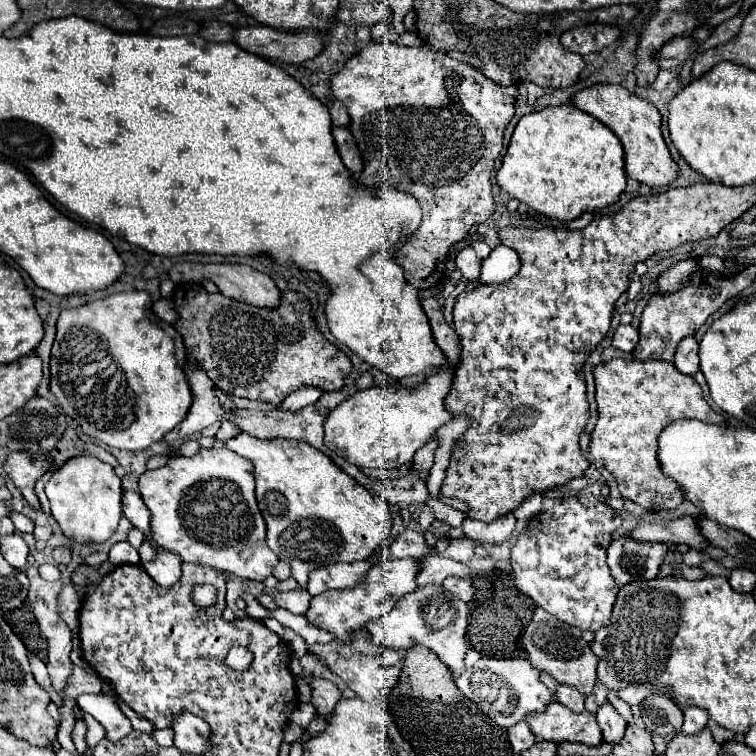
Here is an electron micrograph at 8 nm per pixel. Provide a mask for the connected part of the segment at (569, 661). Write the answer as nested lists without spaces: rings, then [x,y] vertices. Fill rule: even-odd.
[[[536,608],[532,622],[528,624],[524,632],[524,648],[528,652],[528,660],[534,668],[550,672],[558,682],[578,688],[582,694],[590,694],[596,682],[596,666],[598,656],[590,650],[588,642],[582,640],[582,632],[574,626],[568,626],[548,614],[542,608]],[[556,632],[568,632],[568,634],[556,634]]]

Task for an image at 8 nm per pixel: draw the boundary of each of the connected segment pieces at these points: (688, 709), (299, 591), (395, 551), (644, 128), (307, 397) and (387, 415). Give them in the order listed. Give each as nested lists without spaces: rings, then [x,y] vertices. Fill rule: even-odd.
[[[684,706],[684,724],[682,724],[682,732],[686,734],[696,734],[702,730],[702,726],[706,726],[708,722],[708,712],[702,708],[694,708],[694,706]]]
[[[296,588],[290,592],[278,592],[272,596],[278,608],[286,608],[292,614],[306,614],[312,596],[304,588]]]
[[[404,530],[392,544],[390,552],[394,558],[420,558],[426,556],[426,540],[416,530]]]
[[[592,86],[586,90],[580,90],[572,100],[580,110],[592,114],[600,122],[604,122],[622,142],[626,152],[626,174],[628,178],[634,178],[650,188],[662,188],[670,186],[678,178],[678,164],[672,160],[670,150],[662,138],[662,116],[658,108],[636,94],[628,92],[622,86]]]
[[[310,386],[310,388],[298,388],[296,392],[290,394],[290,398],[286,398],[286,400],[282,402],[280,410],[294,410],[294,412],[296,412],[296,410],[308,406],[308,404],[314,404],[322,394],[324,394],[322,390],[312,388],[312,386]]]
[[[438,372],[416,388],[388,384],[358,390],[330,412],[324,424],[324,444],[360,468],[400,468],[412,462],[416,450],[428,444],[436,430],[452,418],[444,406],[450,384],[452,372]]]

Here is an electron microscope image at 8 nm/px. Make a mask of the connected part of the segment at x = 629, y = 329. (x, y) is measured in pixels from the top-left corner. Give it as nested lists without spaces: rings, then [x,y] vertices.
[[[618,326],[614,332],[612,346],[622,352],[632,352],[638,344],[638,330],[634,326]]]

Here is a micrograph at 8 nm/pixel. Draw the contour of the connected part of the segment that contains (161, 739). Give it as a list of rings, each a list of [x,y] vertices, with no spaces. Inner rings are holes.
[[[166,728],[162,730],[155,730],[152,734],[154,740],[161,748],[168,748],[174,745],[174,731],[172,728]]]

